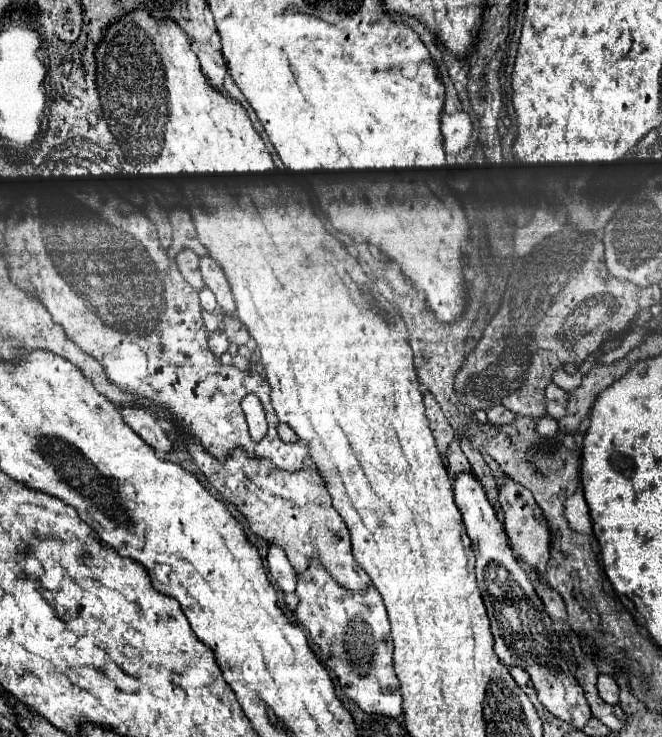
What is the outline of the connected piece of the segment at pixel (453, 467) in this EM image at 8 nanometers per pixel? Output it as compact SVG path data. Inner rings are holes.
M454 441L454 443L450 445L450 455L448 455L448 459L450 459L450 461L448 461L450 473L470 473L470 475L474 475L468 459L464 457L464 453L462 453L462 449L460 449L460 445L458 445L458 441Z

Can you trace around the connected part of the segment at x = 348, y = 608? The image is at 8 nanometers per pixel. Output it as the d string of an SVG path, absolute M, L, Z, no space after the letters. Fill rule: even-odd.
M310 561L308 569L298 573L298 587L296 587L296 595L298 595L298 607L294 611L296 623L300 627L304 627L312 641L320 647L322 651L322 661L336 673L338 683L342 687L342 693L354 701L364 713L370 715L384 715L390 719L400 719L402 717L402 697L400 697L400 683L398 677L392 669L392 637L390 637L390 623L388 623L388 615L386 615L386 607L382 603L380 593L372 587L372 583L354 593L344 589L342 585L338 585L334 581L334 577L322 567L318 565L318 561Z

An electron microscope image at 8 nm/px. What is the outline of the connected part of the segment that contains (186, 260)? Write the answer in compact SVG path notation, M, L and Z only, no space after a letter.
M182 251L176 255L176 263L180 267L180 273L186 277L186 281L196 289L200 291L204 287L204 281L200 277L200 267L198 267L198 255L194 251Z

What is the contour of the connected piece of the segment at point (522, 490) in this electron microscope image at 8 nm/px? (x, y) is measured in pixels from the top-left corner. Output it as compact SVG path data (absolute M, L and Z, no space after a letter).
M506 479L504 487L500 491L500 507L504 509L504 529L510 539L510 547L514 549L514 553L518 555L518 559L524 565L534 569L538 573L538 577L544 577L546 563L550 559L552 535L550 535L550 525L548 525L542 509L538 507L538 503L534 501L532 493L526 487L522 487L520 483L516 483L514 479Z

